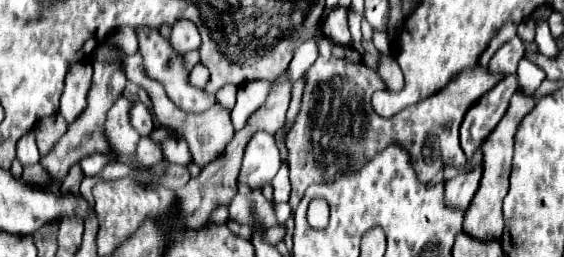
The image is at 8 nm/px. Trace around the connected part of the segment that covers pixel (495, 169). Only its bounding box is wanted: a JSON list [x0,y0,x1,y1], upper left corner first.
[464,91,534,241]

